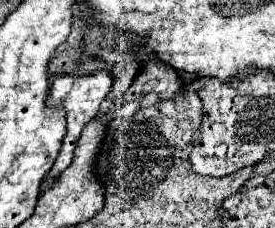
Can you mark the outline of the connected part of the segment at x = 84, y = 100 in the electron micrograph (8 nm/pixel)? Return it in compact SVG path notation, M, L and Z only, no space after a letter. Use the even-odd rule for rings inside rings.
M96 71L92 75L86 75L86 77L70 77L70 75L62 75L62 77L56 77L52 81L52 87L50 87L50 95L48 95L48 105L52 107L60 107L66 111L66 137L62 139L62 147L60 147L60 153L58 153L58 159L54 163L54 167L50 169L48 173L48 179L46 183L52 183L60 177L60 173L72 163L72 157L74 157L74 149L78 145L78 139L80 139L80 133L84 129L84 125L88 125L100 111L100 105L104 101L104 97L108 95L112 87L112 77L108 71Z

